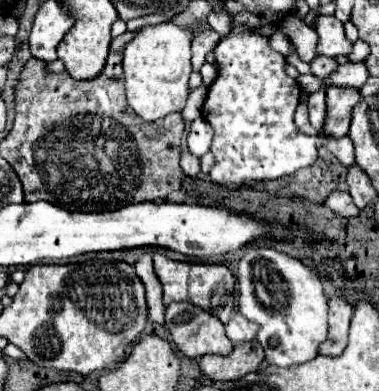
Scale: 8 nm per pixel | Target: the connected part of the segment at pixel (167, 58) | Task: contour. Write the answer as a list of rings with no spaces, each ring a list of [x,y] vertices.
[[[175,23],[147,25],[135,31],[135,37],[125,45],[123,71],[125,95],[135,113],[145,121],[157,121],[185,107],[191,75],[191,41],[193,33]]]

